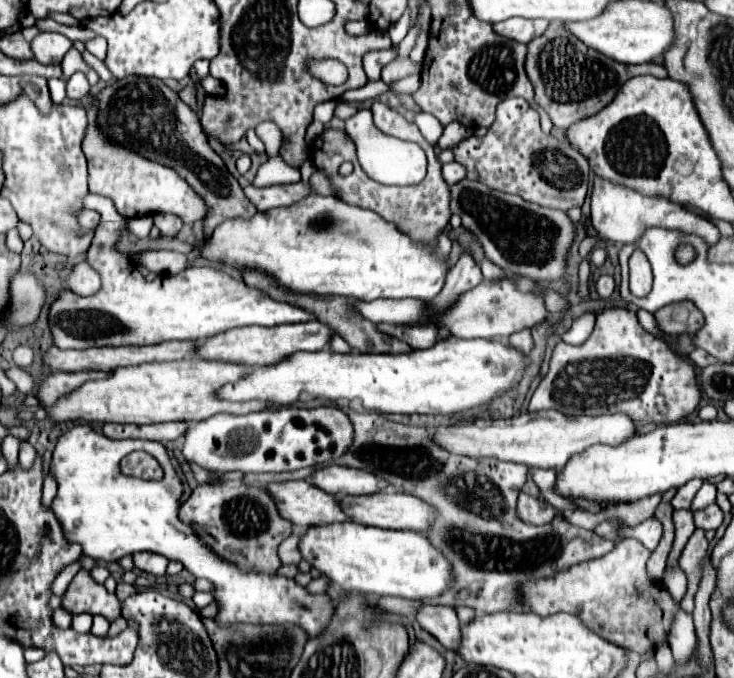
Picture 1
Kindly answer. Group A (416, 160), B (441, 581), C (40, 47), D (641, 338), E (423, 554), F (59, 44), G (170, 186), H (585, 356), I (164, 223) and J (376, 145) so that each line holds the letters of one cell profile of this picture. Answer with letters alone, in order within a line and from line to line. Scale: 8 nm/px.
A J
B E
C F
D H
G
I

